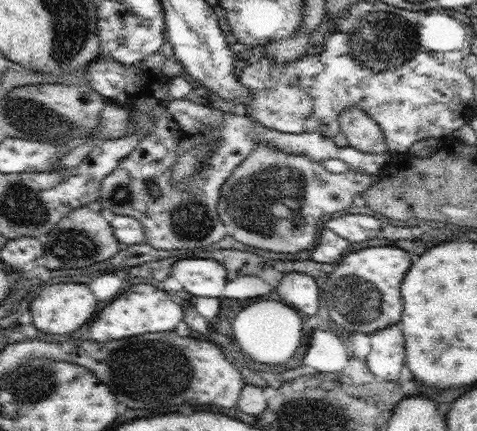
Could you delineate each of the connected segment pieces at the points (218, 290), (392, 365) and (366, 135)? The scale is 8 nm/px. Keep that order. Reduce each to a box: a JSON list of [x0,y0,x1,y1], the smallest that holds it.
[[172,258,226,298],[366,323,406,380],[338,107,387,154]]

